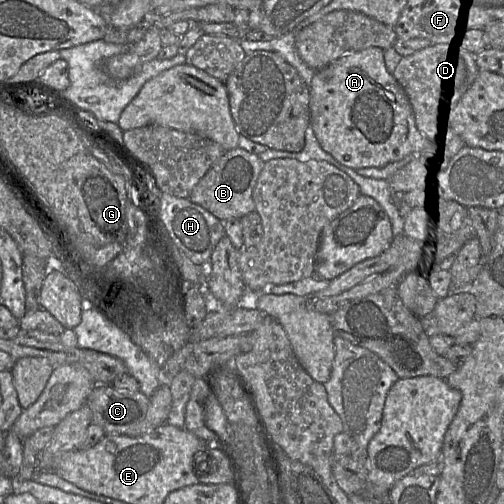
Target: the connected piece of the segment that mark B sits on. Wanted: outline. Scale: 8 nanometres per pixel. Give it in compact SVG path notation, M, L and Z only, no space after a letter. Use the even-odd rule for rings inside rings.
M241 148L227 151L195 185L188 199L222 222L228 219L241 219L255 211L252 193L264 163L258 155Z

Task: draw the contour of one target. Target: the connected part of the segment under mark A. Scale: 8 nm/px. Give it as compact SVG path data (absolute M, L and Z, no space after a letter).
M381 48L343 55L315 71L308 88L310 126L321 148L342 165L353 170L380 168L406 157L418 158L425 151L412 106L387 71Z

